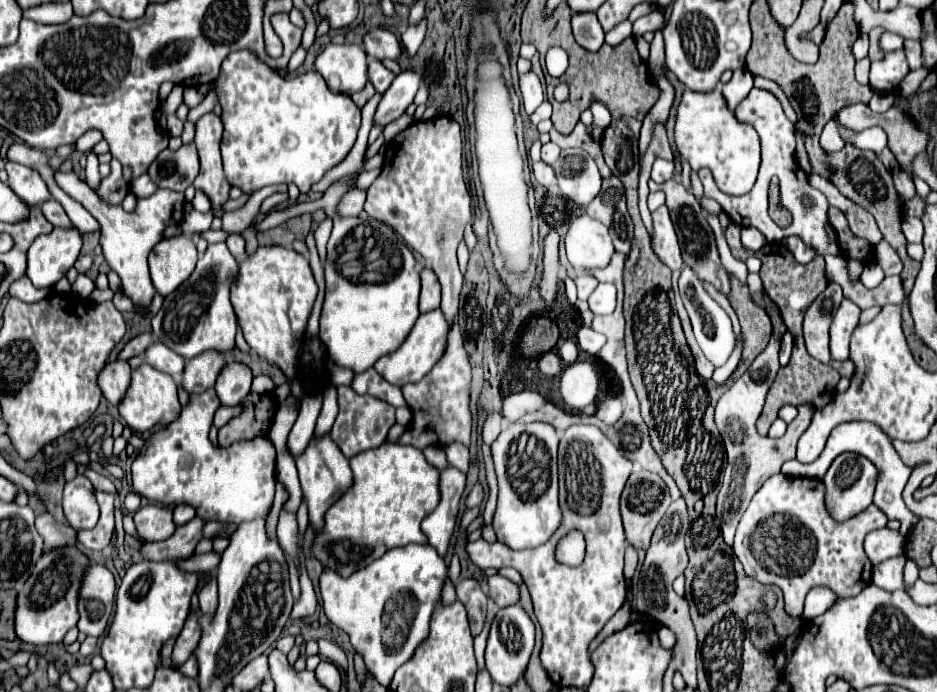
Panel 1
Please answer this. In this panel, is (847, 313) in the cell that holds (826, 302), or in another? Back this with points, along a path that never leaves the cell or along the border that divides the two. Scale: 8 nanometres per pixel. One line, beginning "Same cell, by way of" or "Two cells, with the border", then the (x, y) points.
Two cells, with the border (845, 297), (833, 315), (829, 331), (829, 347), (834, 360), (846, 361), (849, 359)

